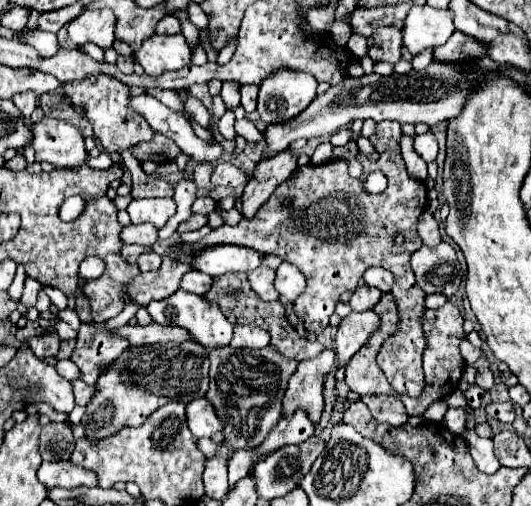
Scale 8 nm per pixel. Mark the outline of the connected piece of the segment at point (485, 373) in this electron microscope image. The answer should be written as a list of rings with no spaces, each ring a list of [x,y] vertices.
[[[478,368],[478,374],[476,374],[476,386],[484,388],[484,390],[490,390],[494,380],[492,380],[492,370],[490,368]]]

